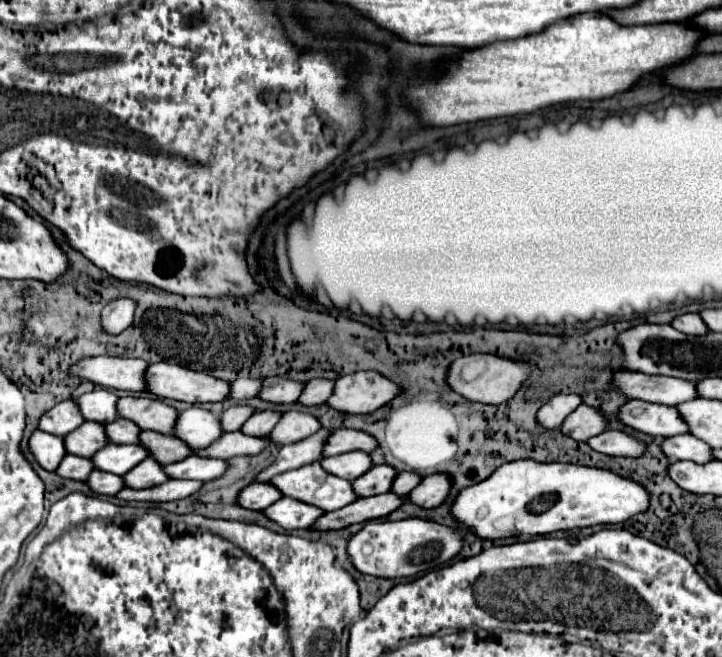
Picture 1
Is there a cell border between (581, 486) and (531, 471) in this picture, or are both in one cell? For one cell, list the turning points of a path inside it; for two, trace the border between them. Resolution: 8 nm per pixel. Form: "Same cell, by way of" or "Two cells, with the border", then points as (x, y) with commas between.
Same cell, by way of (556, 480)

